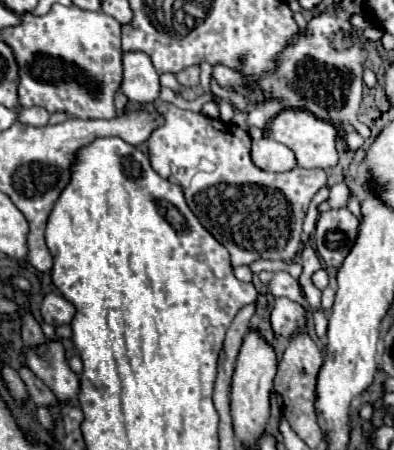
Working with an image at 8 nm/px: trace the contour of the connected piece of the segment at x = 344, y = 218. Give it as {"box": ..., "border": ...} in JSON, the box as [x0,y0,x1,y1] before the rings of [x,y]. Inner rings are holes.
{"box":[314,208,360,268],"border":[[[332,208],[320,214],[316,222],[314,242],[318,256],[324,260],[326,266],[338,268],[342,264],[356,240],[358,222],[360,220],[348,208]]]}

